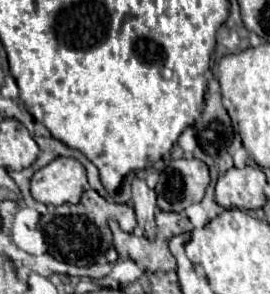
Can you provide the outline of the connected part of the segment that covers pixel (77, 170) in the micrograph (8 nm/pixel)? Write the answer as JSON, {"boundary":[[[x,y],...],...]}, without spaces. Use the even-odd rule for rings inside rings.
{"boundary":[[[56,158],[32,176],[30,192],[42,204],[78,204],[86,188],[86,170],[74,158]]]}

